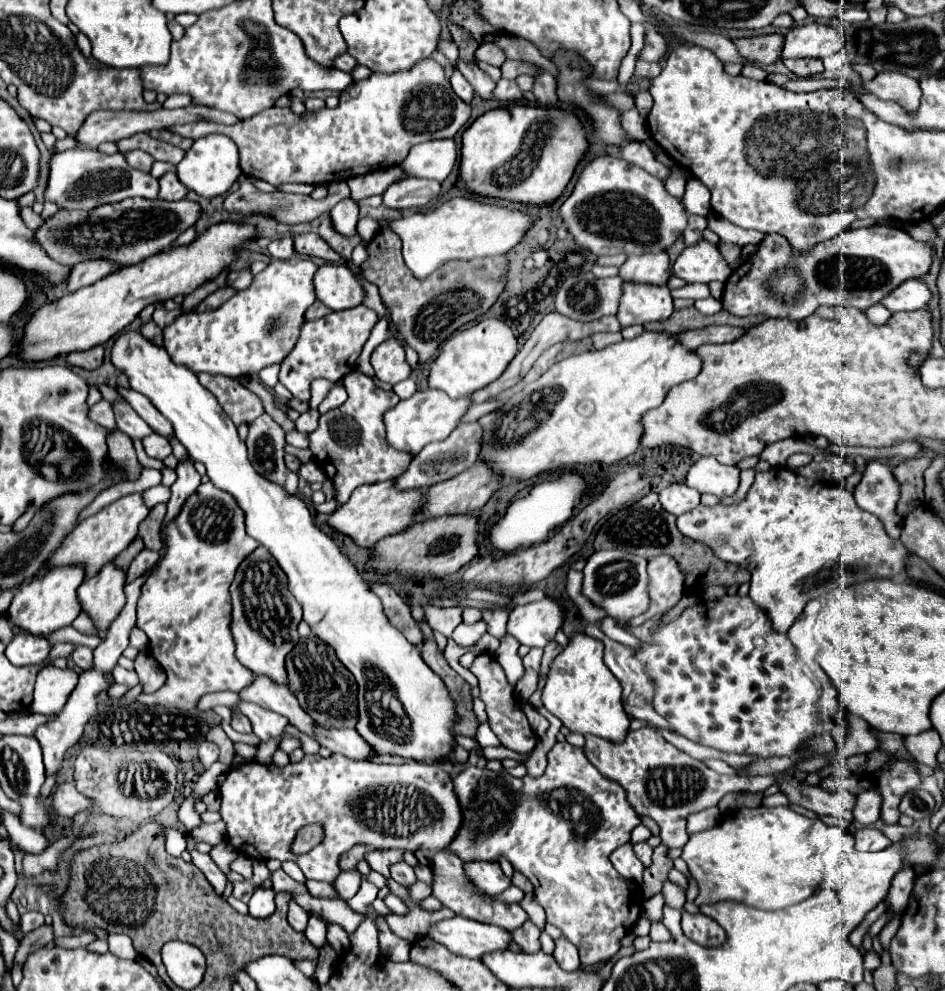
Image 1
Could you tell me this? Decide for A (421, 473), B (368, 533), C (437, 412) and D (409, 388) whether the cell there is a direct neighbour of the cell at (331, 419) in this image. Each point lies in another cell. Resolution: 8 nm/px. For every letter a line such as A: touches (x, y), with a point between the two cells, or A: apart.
A: touches (406, 469)
B: touches (365, 484)
C: touches (386, 433)
D: touches (396, 395)

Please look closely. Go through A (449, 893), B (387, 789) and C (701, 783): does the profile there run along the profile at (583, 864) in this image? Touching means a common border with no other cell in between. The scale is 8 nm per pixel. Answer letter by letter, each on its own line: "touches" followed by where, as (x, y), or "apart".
A: touches (455, 855)
B: touches (460, 812)
C: touches (613, 779)

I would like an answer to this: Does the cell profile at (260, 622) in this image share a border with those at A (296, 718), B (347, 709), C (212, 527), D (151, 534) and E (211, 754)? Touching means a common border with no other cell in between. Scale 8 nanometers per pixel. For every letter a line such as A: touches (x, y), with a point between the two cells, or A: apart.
A: touches (271, 679)
B: touches (284, 661)
C: touches (231, 615)
D: apart
E: apart

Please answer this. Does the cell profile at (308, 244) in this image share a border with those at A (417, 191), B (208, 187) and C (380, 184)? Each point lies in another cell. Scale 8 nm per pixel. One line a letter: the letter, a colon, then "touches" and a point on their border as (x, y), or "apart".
A: apart
B: apart
C: apart

